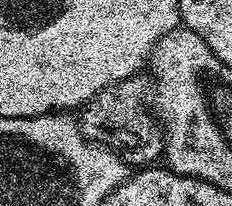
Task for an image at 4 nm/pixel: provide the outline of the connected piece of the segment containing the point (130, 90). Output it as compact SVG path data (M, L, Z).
M135 75L104 87L92 100L86 102L81 110L81 113L83 112L82 117L80 116L82 133L90 141L95 141L97 145L104 145L118 154L127 166L153 166L157 162L154 160L157 157L159 160L163 156L166 139L148 100L151 93L152 81L146 75Z

